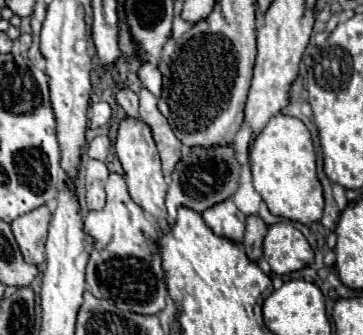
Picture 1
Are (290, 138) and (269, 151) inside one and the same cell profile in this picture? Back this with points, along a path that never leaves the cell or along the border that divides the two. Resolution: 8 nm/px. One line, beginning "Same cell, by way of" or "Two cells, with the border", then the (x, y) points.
Same cell, by way of (277, 141)

